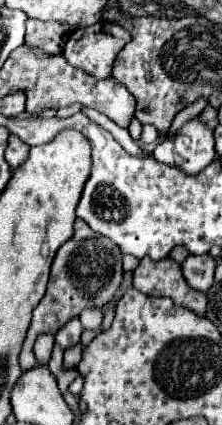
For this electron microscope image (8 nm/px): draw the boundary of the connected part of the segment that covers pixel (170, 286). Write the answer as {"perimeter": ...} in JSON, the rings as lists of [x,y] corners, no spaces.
{"perimeter":[[[142,258],[134,270],[134,288],[142,294],[168,296],[176,306],[184,306],[198,316],[206,314],[206,294],[188,286],[180,264],[176,264],[172,258],[164,258],[160,262]]]}

